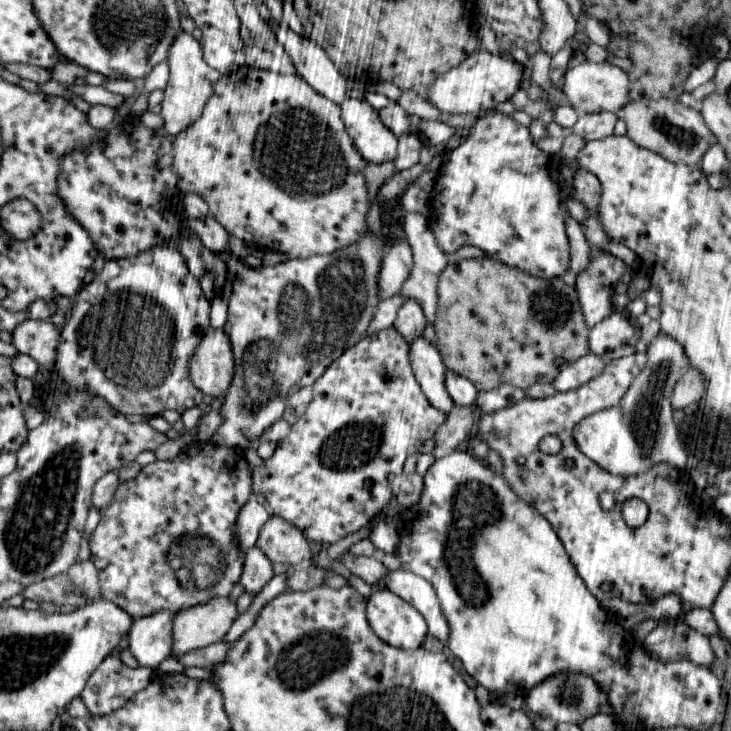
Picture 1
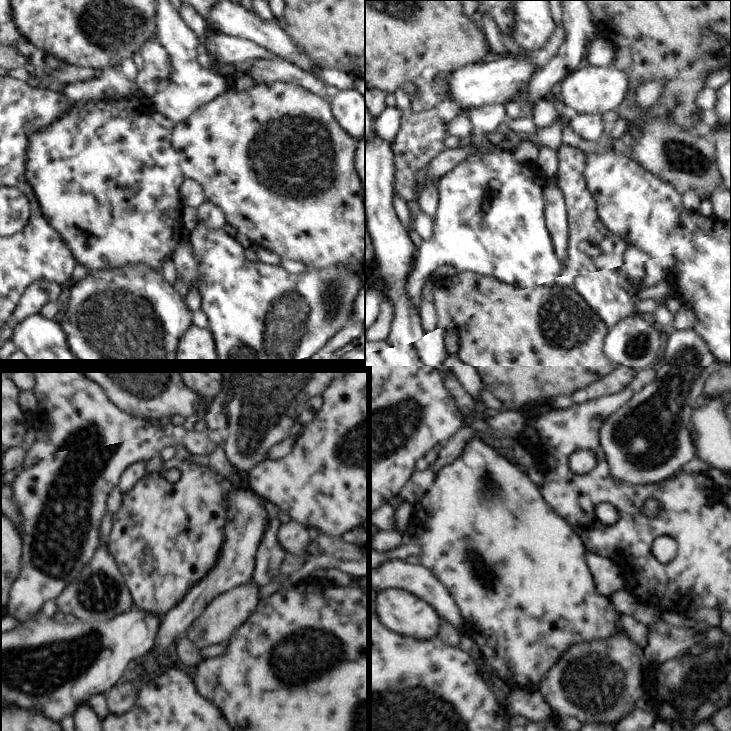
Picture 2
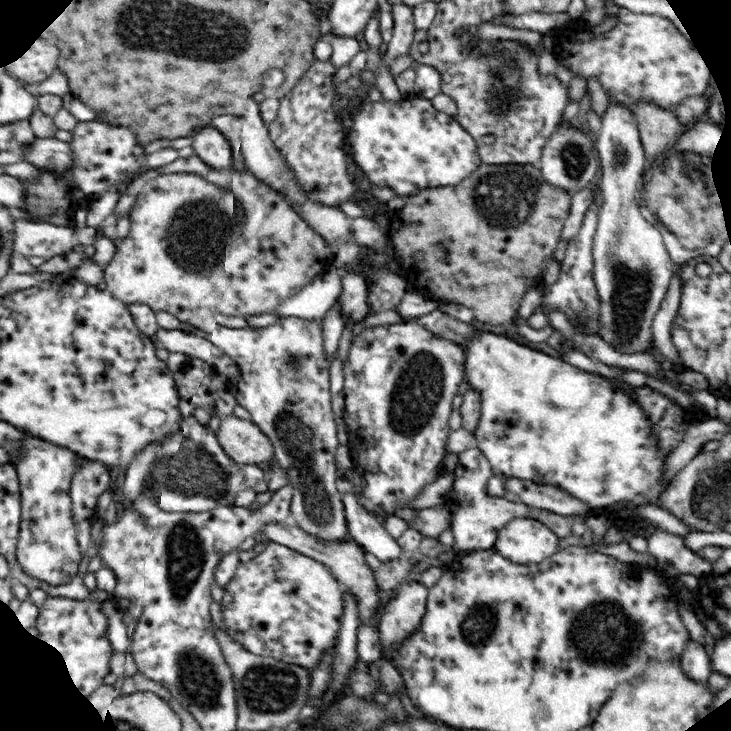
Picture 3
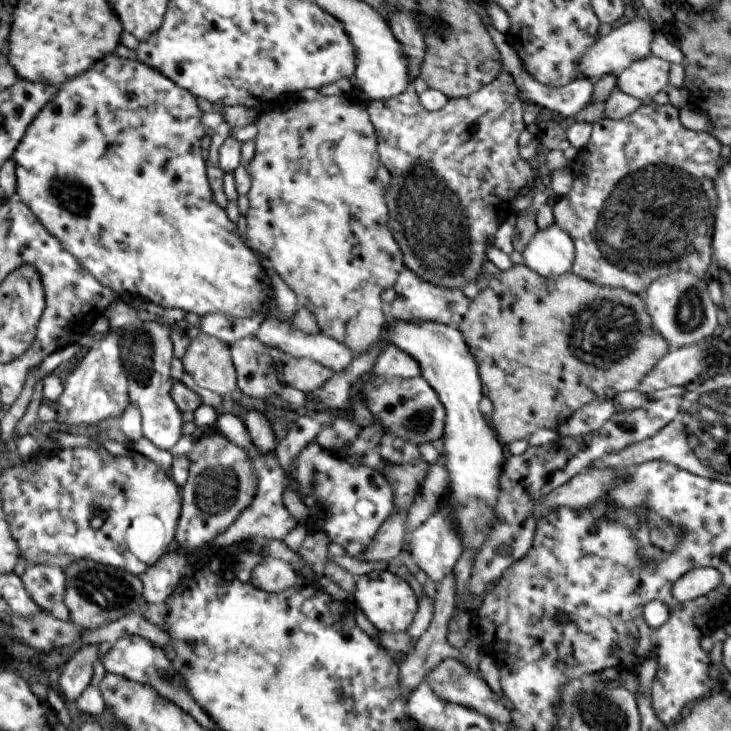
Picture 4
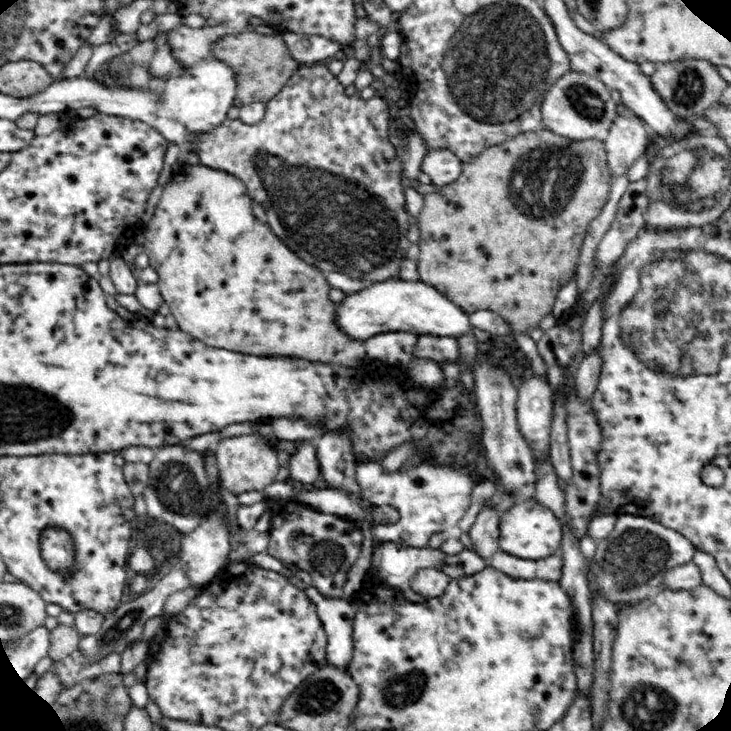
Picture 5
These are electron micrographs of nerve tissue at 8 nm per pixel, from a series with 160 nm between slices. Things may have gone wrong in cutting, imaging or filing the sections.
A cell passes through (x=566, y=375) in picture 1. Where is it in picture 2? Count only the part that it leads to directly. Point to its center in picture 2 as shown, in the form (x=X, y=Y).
(x=612, y=383)

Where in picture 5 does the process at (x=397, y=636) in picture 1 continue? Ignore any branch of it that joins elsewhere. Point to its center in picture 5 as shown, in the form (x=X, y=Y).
(x=530, y=529)

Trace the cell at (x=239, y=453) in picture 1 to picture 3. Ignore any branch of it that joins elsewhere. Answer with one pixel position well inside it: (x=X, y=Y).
(x=281, y=603)

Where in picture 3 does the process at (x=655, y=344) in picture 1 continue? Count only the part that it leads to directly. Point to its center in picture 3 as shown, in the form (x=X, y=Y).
(x=633, y=267)

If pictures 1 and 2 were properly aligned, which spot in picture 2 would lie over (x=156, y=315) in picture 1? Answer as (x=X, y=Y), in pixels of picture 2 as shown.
(x=141, y=307)

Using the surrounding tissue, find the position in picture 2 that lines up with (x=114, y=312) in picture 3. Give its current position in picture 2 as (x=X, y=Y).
(x=178, y=160)

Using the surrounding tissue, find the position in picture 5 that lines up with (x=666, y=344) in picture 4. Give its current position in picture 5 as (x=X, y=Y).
(x=584, y=158)

